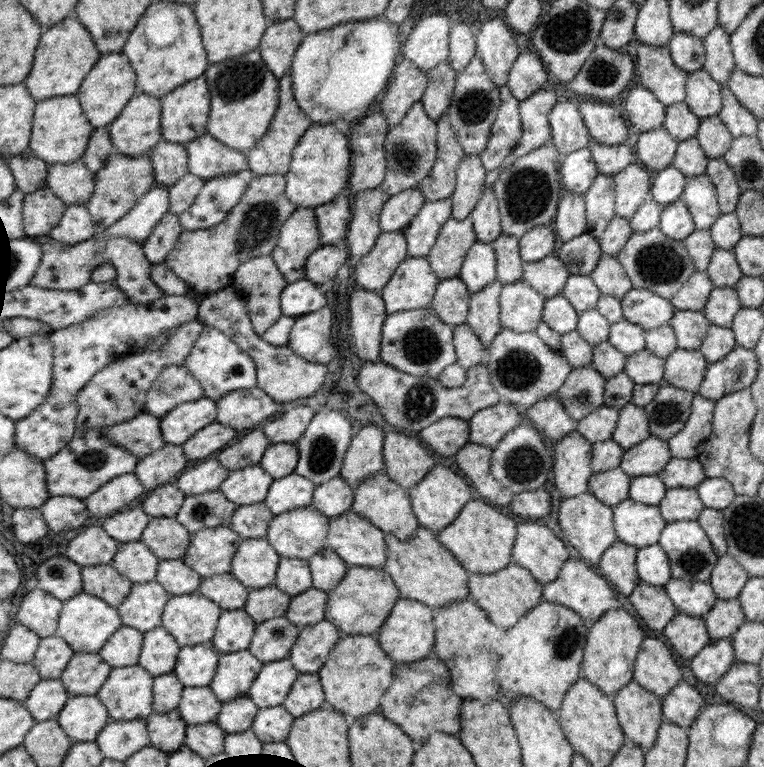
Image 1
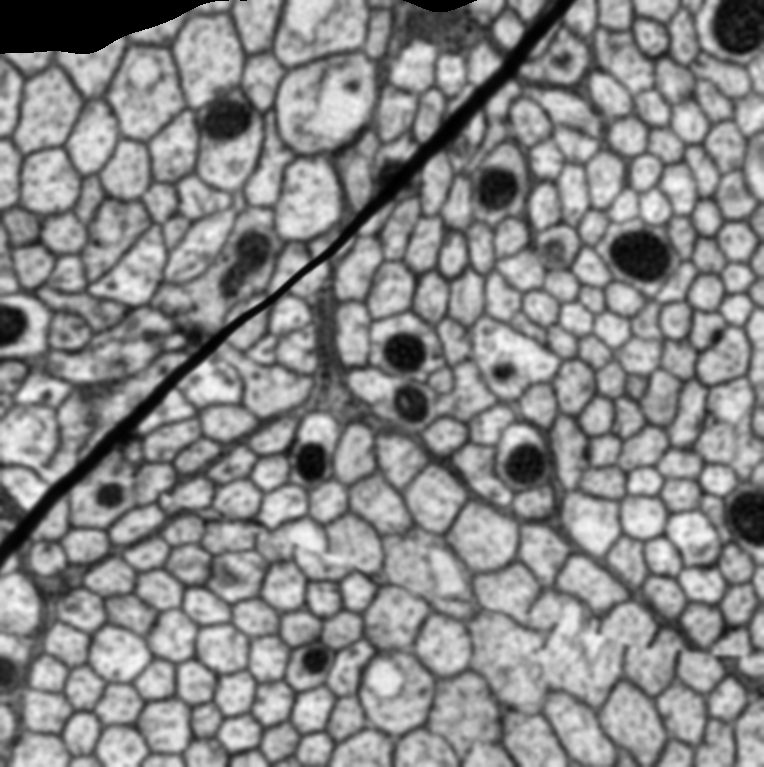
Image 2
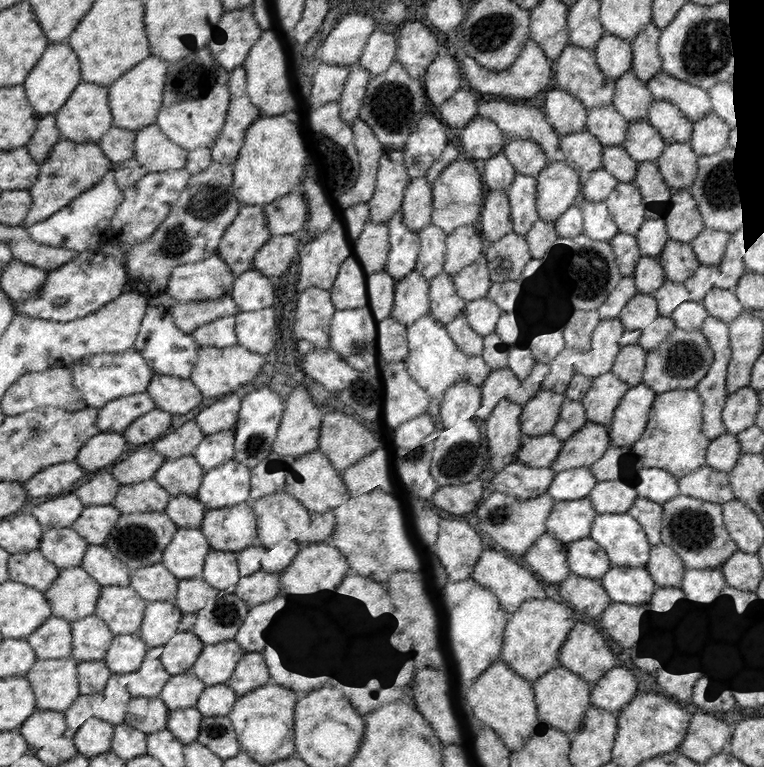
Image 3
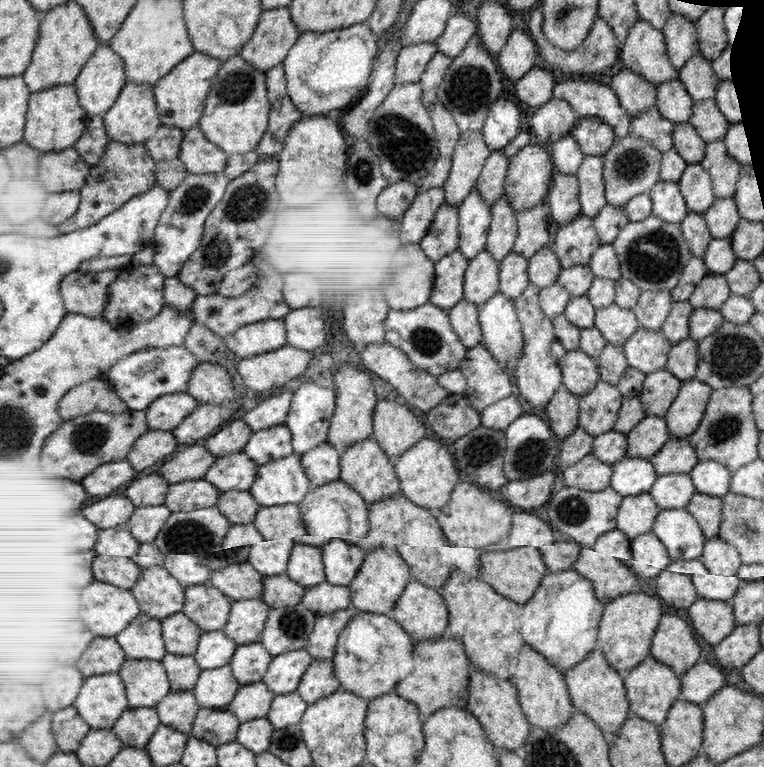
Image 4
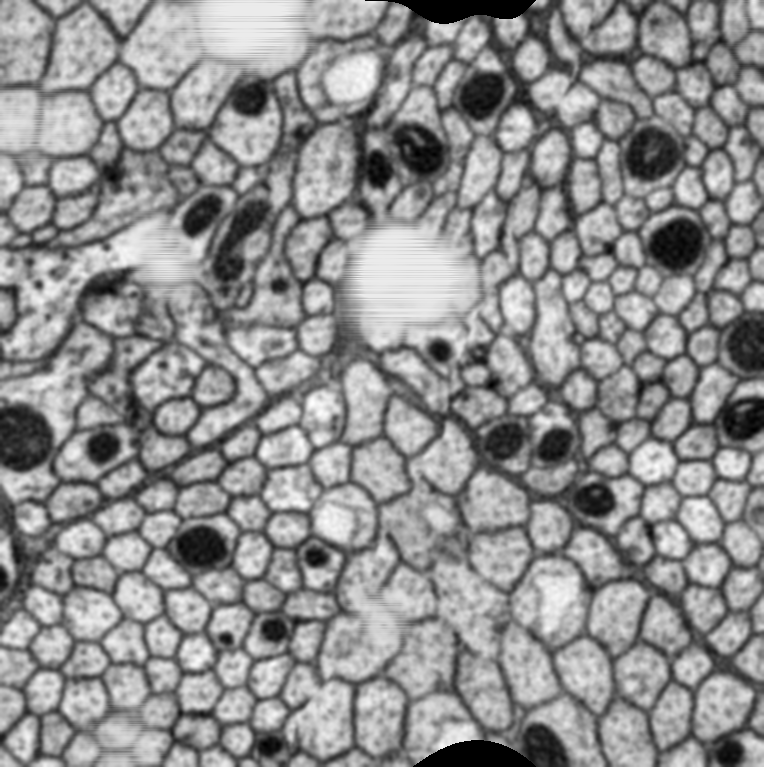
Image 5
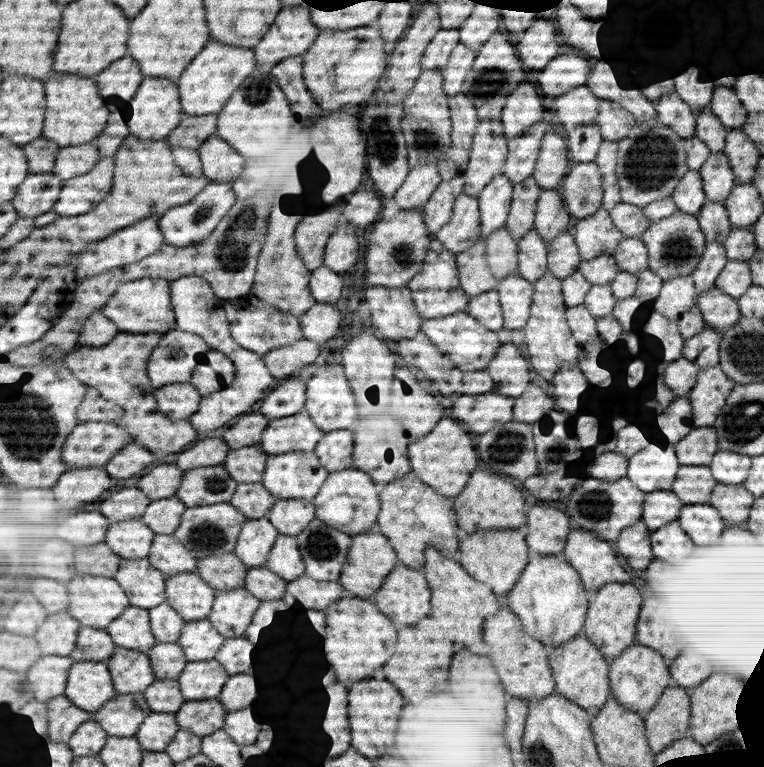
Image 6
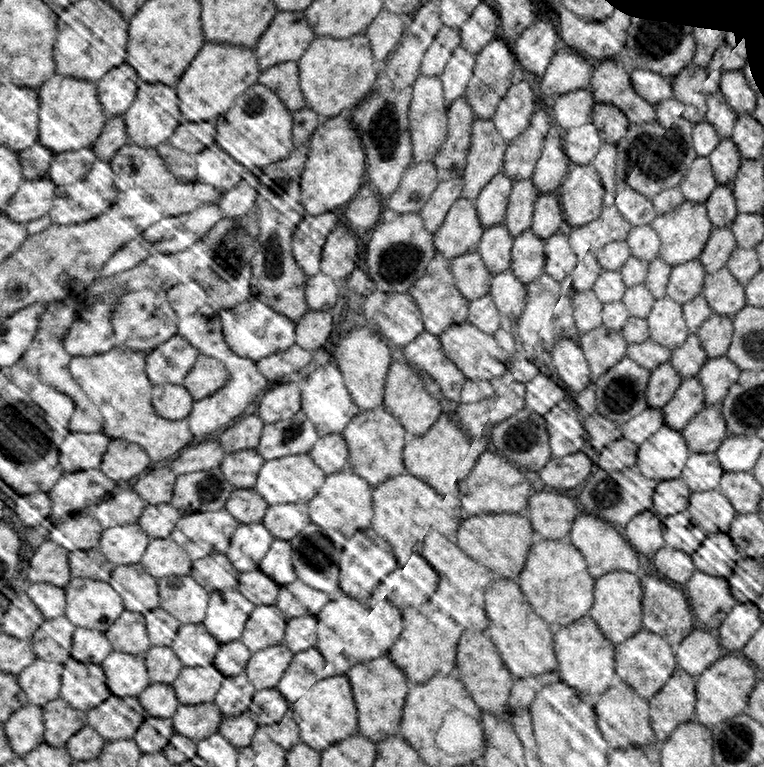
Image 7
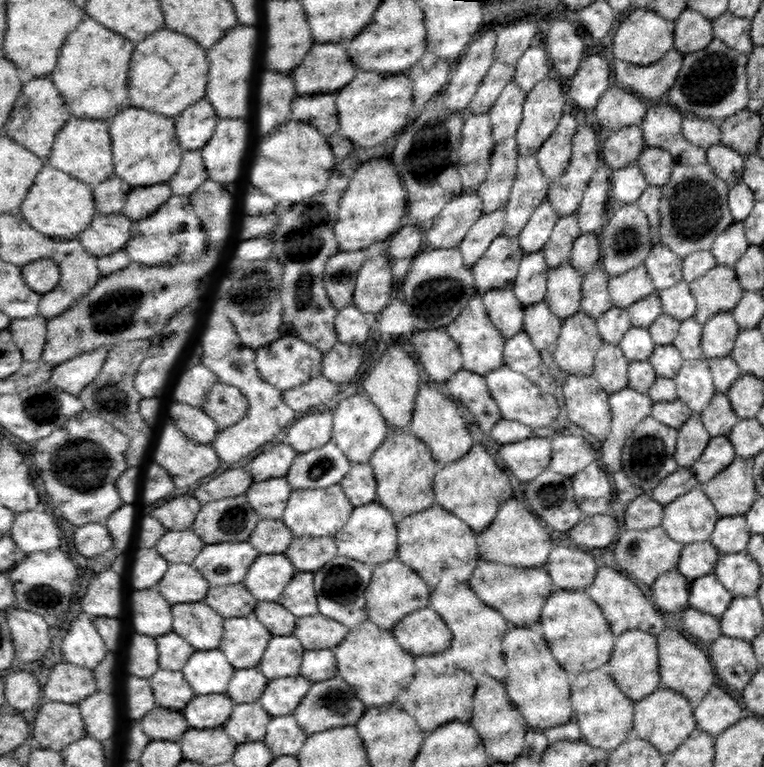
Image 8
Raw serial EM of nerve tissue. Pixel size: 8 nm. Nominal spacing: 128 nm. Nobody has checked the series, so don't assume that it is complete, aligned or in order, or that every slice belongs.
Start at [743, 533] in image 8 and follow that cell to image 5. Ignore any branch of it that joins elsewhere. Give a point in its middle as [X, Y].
[692, 478]

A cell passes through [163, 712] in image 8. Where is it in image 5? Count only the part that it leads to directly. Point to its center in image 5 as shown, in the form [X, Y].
[162, 711]

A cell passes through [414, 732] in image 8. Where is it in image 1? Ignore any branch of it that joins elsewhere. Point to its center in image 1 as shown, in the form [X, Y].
[371, 737]

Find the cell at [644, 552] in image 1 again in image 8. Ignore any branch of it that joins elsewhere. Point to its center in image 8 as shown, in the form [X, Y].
[707, 595]

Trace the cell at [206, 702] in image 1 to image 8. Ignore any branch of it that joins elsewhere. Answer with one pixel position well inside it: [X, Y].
[206, 712]

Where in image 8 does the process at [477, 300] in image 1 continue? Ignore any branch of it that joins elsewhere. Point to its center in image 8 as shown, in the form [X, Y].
[531, 285]

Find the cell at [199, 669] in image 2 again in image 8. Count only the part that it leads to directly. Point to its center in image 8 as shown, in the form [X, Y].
[176, 652]

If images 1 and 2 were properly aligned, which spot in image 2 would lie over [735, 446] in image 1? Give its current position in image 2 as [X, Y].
[730, 436]

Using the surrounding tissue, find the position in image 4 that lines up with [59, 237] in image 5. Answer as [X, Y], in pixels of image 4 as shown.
[48, 228]

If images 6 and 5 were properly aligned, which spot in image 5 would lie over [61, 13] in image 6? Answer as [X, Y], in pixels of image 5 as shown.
[57, 22]

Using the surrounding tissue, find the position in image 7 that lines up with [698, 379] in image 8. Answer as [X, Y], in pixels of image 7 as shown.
[672, 314]

